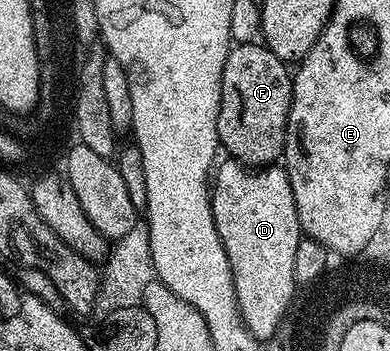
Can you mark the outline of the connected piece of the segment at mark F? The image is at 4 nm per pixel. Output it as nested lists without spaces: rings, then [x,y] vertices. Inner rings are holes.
[[[258,41],[232,45],[227,53],[223,79],[221,80],[221,108],[217,116],[217,132],[219,145],[228,150],[234,161],[252,168],[270,166],[283,153],[283,141],[287,135],[287,117],[291,111],[291,79],[292,71],[288,63],[282,62],[268,46]]]

